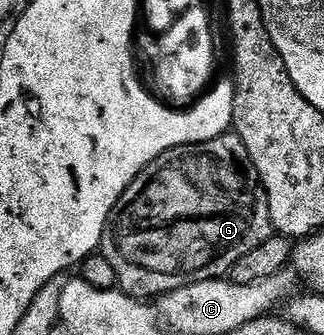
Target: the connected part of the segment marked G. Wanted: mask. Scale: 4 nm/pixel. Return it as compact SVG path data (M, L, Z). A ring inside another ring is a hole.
M228 132L208 142L194 142L191 146L178 146L172 150L166 150L156 162L149 163L133 180L133 184L129 184L129 188L113 208L111 219L107 222L107 230L103 234L101 252L105 256L105 260L109 260L109 264L113 264L113 272L117 272L118 289L131 298L158 300L177 288L185 288L189 284L197 284L214 278L222 279L224 276L230 275L233 264L237 264L237 260L241 260L241 256L253 252L253 248L257 248L257 244L265 244L265 240L269 240L271 237L273 237L273 227L269 216L269 200L263 183L259 181L257 168L252 164L241 136L234 132Z

